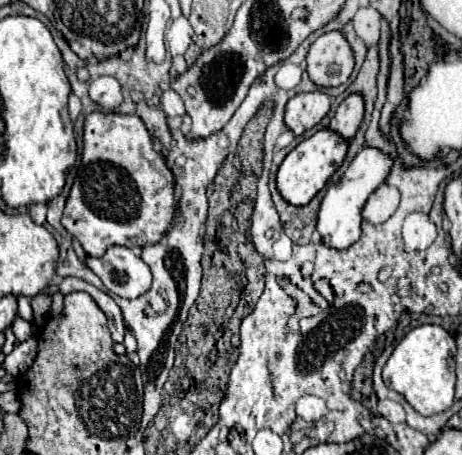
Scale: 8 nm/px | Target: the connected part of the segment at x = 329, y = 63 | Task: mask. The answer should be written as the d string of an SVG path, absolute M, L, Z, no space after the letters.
M342 31L320 35L308 51L308 75L318 87L334 87L348 81L354 69L354 53Z

